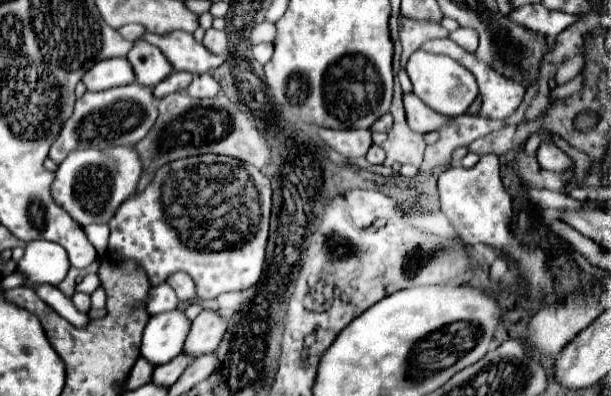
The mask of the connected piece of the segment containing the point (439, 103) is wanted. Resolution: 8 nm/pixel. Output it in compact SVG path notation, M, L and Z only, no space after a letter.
M417 50L415 54L411 54L407 62L407 74L413 82L413 94L417 94L435 112L451 118L465 114L465 110L471 106L471 102L477 98L477 92L479 92L475 76L449 56Z

